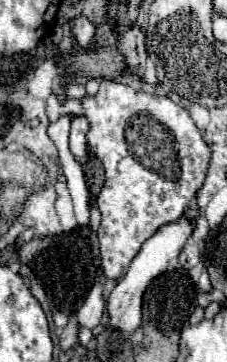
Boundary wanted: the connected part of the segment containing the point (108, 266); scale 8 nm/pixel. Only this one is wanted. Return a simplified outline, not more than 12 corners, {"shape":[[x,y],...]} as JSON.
{"shape":[[115,81],[85,115],[107,177],[103,273],[181,219],[211,149],[183,105]]}

